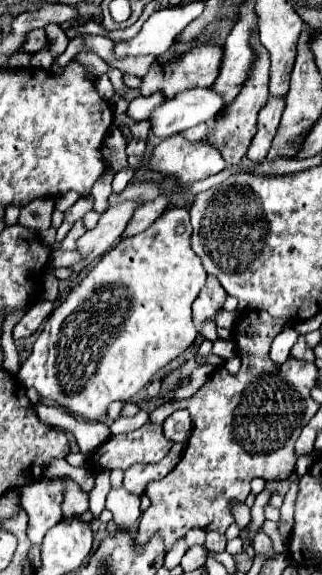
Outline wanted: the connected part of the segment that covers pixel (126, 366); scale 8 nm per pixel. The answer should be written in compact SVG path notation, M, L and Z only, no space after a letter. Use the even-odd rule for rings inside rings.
M169 208L161 218L157 218L157 222L153 222L153 226L133 238L123 238L115 248L111 248L109 252L105 252L101 256L101 260L87 272L87 276L71 290L71 294L65 298L65 302L55 308L51 312L51 316L43 322L43 330L33 346L33 352L29 354L29 358L21 364L19 372L17 372L17 378L23 386L33 386L43 398L55 402L57 406L61 406L63 410L67 410L69 414L77 416L77 418L83 418L83 420L105 420L107 418L107 408L111 402L115 400L121 400L121 402L127 402L131 400L141 388L145 388L151 378L163 368L167 366L173 358L177 358L183 350L187 350L195 336L197 336L197 328L193 326L193 312L191 312L191 304L193 300L197 298L197 294L201 292L201 288L205 286L205 280L207 280L207 272L201 264L201 258L191 250L191 222L189 222L189 212L185 208Z

